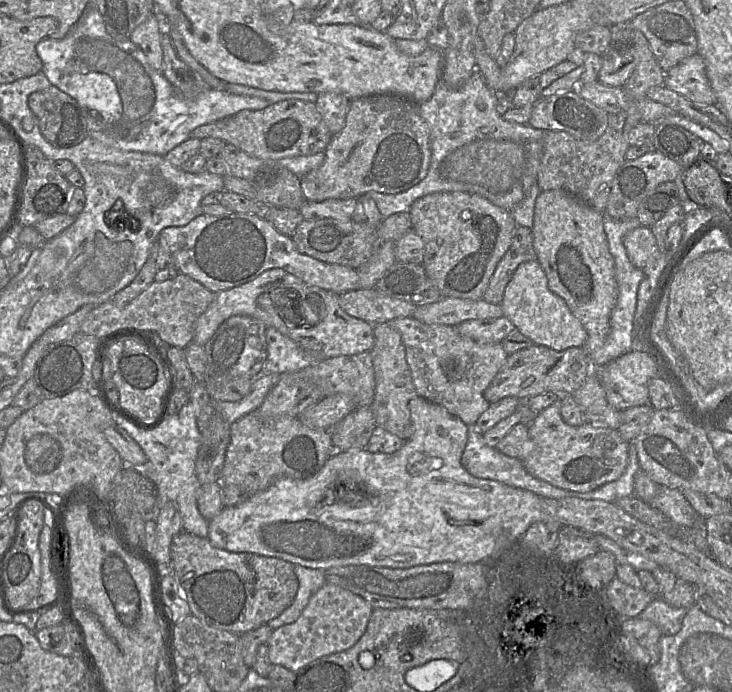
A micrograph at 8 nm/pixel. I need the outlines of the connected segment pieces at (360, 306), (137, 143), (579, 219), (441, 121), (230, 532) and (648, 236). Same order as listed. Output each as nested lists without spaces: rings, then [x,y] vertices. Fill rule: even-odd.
[[[376,288],[347,291],[338,295],[341,308],[372,326],[397,318],[412,317],[416,305],[390,297]]]
[[[89,5],[86,10],[83,12],[82,16],[78,20],[78,22],[74,25],[74,27],[69,31],[69,33],[62,39],[59,40],[41,40],[36,45],[36,53],[38,57],[42,61],[42,72],[48,78],[50,83],[53,86],[56,86],[58,89],[63,91],[64,93],[71,96],[76,100],[78,105],[80,106],[83,116],[86,120],[87,127],[87,136],[93,139],[98,140],[99,142],[122,150],[122,151],[138,151],[144,153],[151,153],[160,156],[166,155],[170,150],[172,150],[177,145],[181,144],[185,140],[190,138],[191,132],[204,124],[209,124],[215,122],[217,120],[232,116],[237,114],[243,110],[261,110],[269,106],[270,104],[274,104],[284,100],[303,100],[308,102],[316,103],[318,95],[315,93],[301,93],[301,92],[275,92],[275,91],[265,91],[257,88],[252,88],[245,85],[239,84],[226,84],[225,91],[224,90],[216,90],[216,89],[208,89],[202,93],[200,93],[195,99],[190,101],[185,101],[179,98],[173,90],[172,85],[166,79],[163,72],[158,72],[151,67],[149,64],[144,52],[135,45],[130,39],[127,40],[116,40],[112,38],[106,31],[103,17],[100,12],[94,6]]]
[[[541,191],[536,199],[532,233],[533,247],[547,277],[548,288],[566,302],[588,333],[583,348],[589,356],[606,341],[610,332],[611,313],[618,298],[615,261],[604,232],[603,214],[565,191]]]
[[[475,69],[468,81],[456,90],[440,80],[431,98],[418,104],[430,130],[430,166],[426,176],[404,192],[383,194],[372,191],[365,194],[375,201],[384,219],[396,213],[408,212],[415,200],[434,192],[475,193],[511,210],[531,186],[537,184],[545,130],[506,121],[496,107],[490,107],[479,99],[483,86],[485,88],[485,80]]]
[[[419,395],[408,403],[414,431],[405,444],[392,454],[371,453],[365,449],[352,449],[345,452],[334,451],[323,467],[306,480],[282,478],[264,491],[251,495],[245,502],[223,507],[221,512],[208,521],[208,540],[212,546],[229,552],[248,552],[266,557],[275,557],[304,567],[326,570],[347,565],[368,565],[388,568],[410,568],[437,562],[461,562],[508,565],[514,561],[522,537],[535,522],[557,521],[557,500],[540,496],[532,491],[508,486],[502,482],[472,476],[461,464],[461,457],[468,440],[468,425],[451,414],[443,406],[433,403]],[[340,493],[346,500],[339,499]]]
[[[643,225],[628,232],[623,244],[629,260],[638,269],[644,269],[648,259],[659,250],[650,227]]]

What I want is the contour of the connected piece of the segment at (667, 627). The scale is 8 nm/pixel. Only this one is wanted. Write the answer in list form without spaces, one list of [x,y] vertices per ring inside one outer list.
[[[655,598],[638,616],[640,619],[654,623],[662,636],[677,634],[683,625],[684,617],[689,608],[676,608],[661,598]]]

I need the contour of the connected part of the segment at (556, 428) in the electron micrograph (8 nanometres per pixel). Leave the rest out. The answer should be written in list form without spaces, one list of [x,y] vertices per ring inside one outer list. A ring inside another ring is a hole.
[[[560,397],[550,406],[537,413],[529,425],[529,450],[521,460],[525,469],[534,477],[549,484],[576,492],[589,492],[615,481],[624,473],[629,461],[630,443],[616,429],[596,426],[586,422],[581,426],[565,423],[560,413]]]

